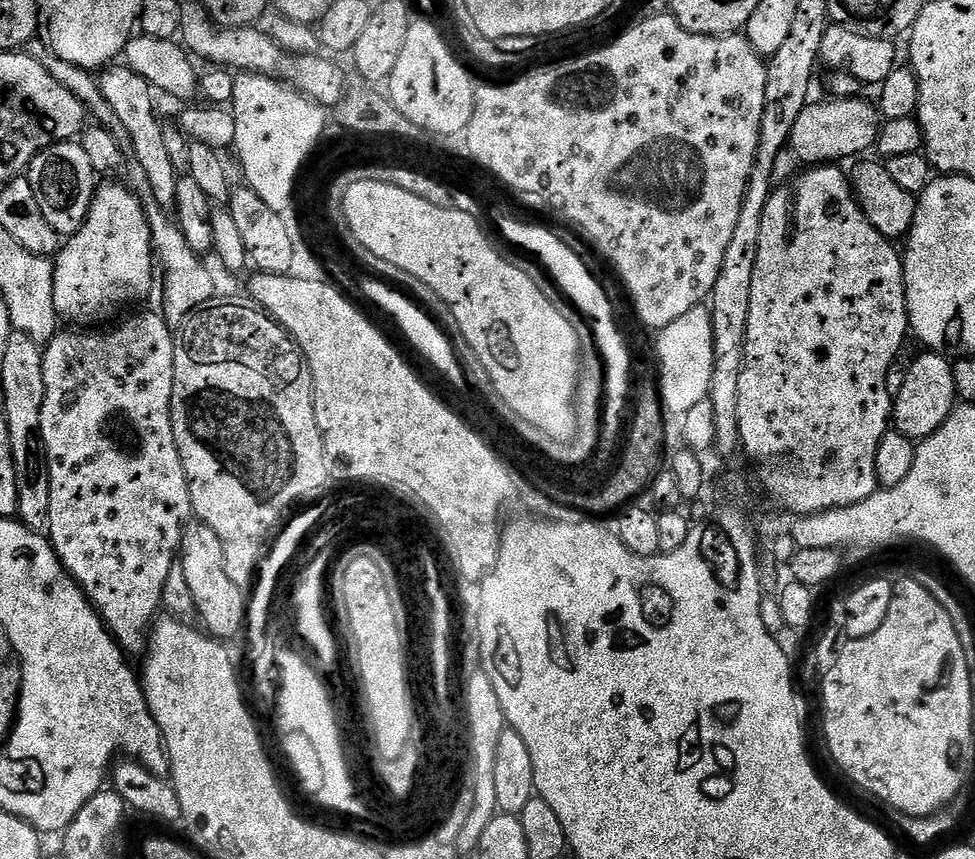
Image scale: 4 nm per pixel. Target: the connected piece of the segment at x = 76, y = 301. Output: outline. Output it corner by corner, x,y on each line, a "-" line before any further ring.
101,183
92,197
92,206
84,225
73,236
67,237
54,260
53,296
58,316
65,321
73,320
76,326
92,326
95,320
114,315
119,304
136,304
146,299
152,288
152,262
154,266
151,226
139,198
132,188
123,183

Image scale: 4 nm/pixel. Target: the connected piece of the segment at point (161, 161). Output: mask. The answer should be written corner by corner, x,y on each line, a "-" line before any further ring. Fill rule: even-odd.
112,66
99,73
101,93
126,126
134,144
134,154
137,160
142,162
143,169
150,178
151,189
154,190
158,204
167,210
175,209
180,176
177,175
173,163
170,162
169,152
165,149
165,139
162,138
164,124
156,117
156,100
152,97
154,89
146,82
146,78
142,78
134,69
127,66
116,67
120,66

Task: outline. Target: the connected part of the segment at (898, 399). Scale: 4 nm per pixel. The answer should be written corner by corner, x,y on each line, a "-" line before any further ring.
921,351
921,356
908,368
900,389
895,389
894,403
892,406
892,420
895,431
908,437
913,442
919,442
928,436
933,436
938,429
948,421
948,416
958,404
956,387
954,386
954,374
952,373
953,361
946,356
939,356
937,352

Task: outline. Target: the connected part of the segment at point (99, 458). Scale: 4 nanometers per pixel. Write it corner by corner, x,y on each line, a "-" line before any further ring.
159,311
144,312
141,316
132,316
125,324
120,324
117,328
112,328
109,332
92,332
96,330
72,330
76,332
65,332
60,330
56,333
51,341
44,348
44,377
46,378
46,398
42,402
42,434
40,437
44,439
44,449
48,455
48,465
50,466
50,514
48,515
48,526
46,535
52,541
52,549
58,554
58,558
62,562
62,566
72,576
73,580
80,589
86,594
86,598
92,603
92,607
100,614
101,620
108,628
108,631
116,637
116,643
125,650
131,648
145,647
146,641
150,635
150,629
153,627
154,621
157,619
158,613
163,605
163,594
166,590
166,578
170,578
170,572
178,560
180,551
180,543
184,537
184,530
188,527
193,519
192,499
190,498
190,490
188,489
188,479
184,473
182,466
182,458
178,454
178,446
174,442
174,426
172,425
172,395
174,394
174,354
176,353
176,340
174,339
173,329
165,320

